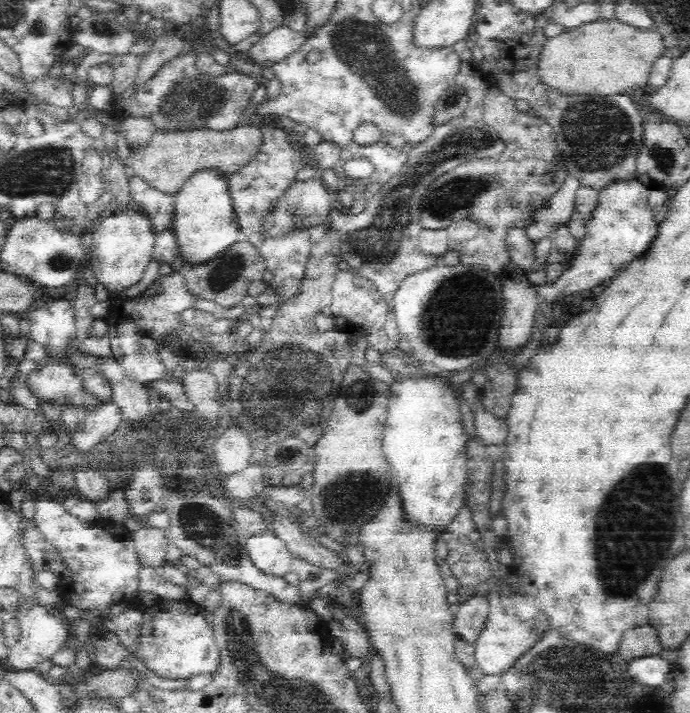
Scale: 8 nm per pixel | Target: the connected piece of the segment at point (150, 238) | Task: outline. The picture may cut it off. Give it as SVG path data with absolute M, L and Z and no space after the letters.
M132 205L124 211L116 207L116 212L109 218L100 218L96 226L89 232L89 248L91 256L88 261L90 270L96 280L110 292L112 297L122 297L125 290L136 286L142 280L146 266L153 260L153 246L156 235L150 227L150 221Z

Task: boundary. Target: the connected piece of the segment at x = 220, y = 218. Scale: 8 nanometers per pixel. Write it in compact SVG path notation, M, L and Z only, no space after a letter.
M212 171L196 174L173 198L172 230L177 255L184 266L202 266L222 256L234 242L240 241L238 223L228 195L228 178Z

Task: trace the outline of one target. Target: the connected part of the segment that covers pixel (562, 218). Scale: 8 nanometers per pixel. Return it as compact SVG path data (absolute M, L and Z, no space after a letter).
M568 176L562 184L561 190L552 198L546 209L537 213L537 220L526 229L527 237L534 243L552 234L558 224L570 221L576 204L576 196L581 188L581 181L577 176Z

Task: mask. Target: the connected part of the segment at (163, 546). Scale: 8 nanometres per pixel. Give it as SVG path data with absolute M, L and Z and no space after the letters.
M147 525L140 530L132 531L133 543L140 564L144 566L162 566L166 562L166 551L170 540L166 531Z

